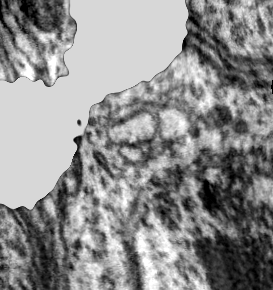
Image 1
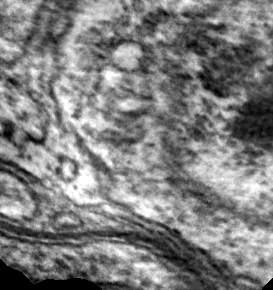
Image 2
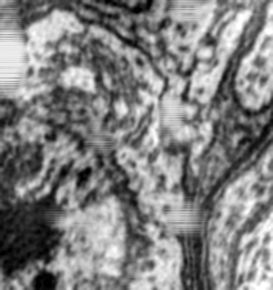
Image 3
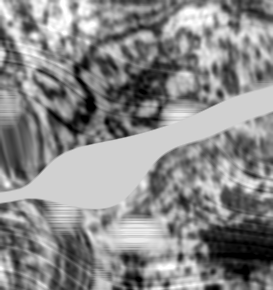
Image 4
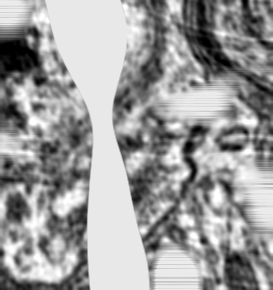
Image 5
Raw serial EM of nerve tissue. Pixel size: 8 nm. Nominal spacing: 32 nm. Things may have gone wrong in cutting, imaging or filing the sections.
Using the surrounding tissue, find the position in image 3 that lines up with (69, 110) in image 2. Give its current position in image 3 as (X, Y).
(149, 80)

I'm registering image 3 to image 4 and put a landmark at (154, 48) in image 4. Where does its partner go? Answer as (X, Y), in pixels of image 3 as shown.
(94, 41)

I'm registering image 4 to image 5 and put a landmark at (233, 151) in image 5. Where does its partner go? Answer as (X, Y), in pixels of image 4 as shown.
(44, 70)

